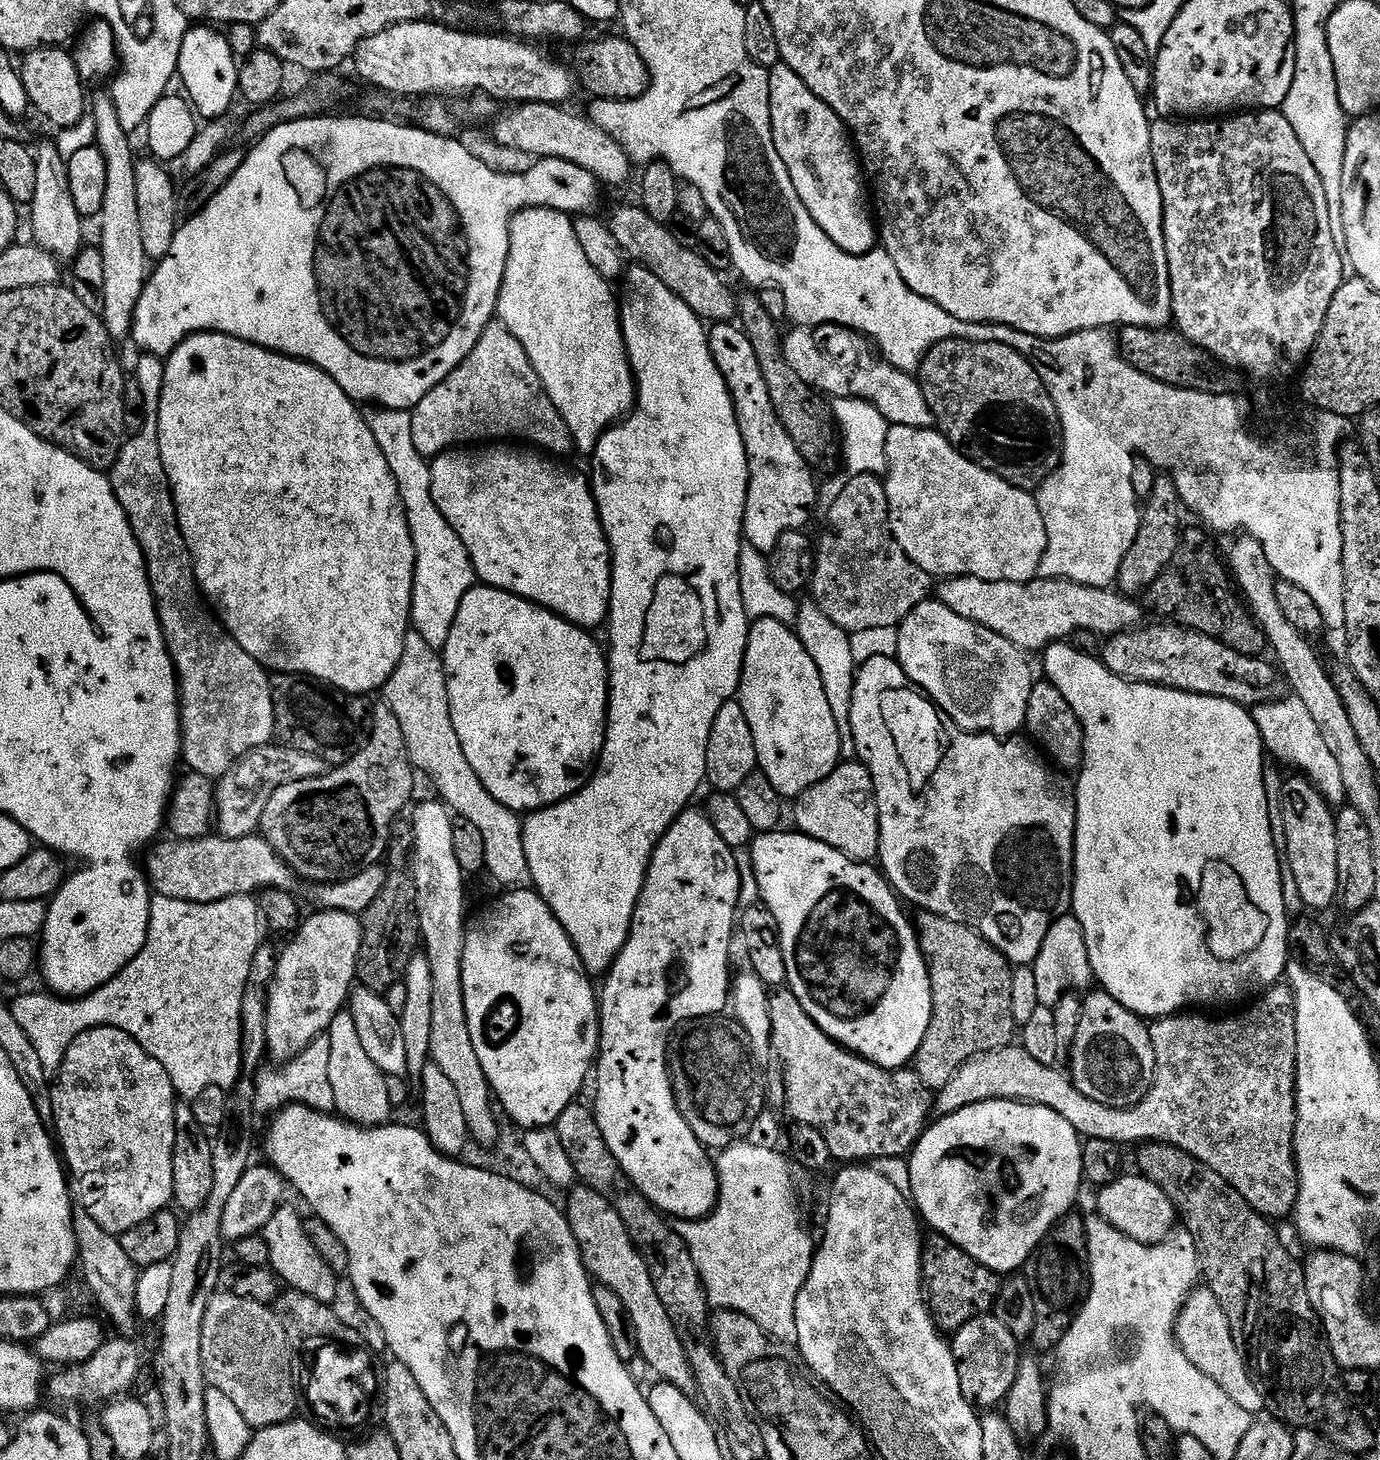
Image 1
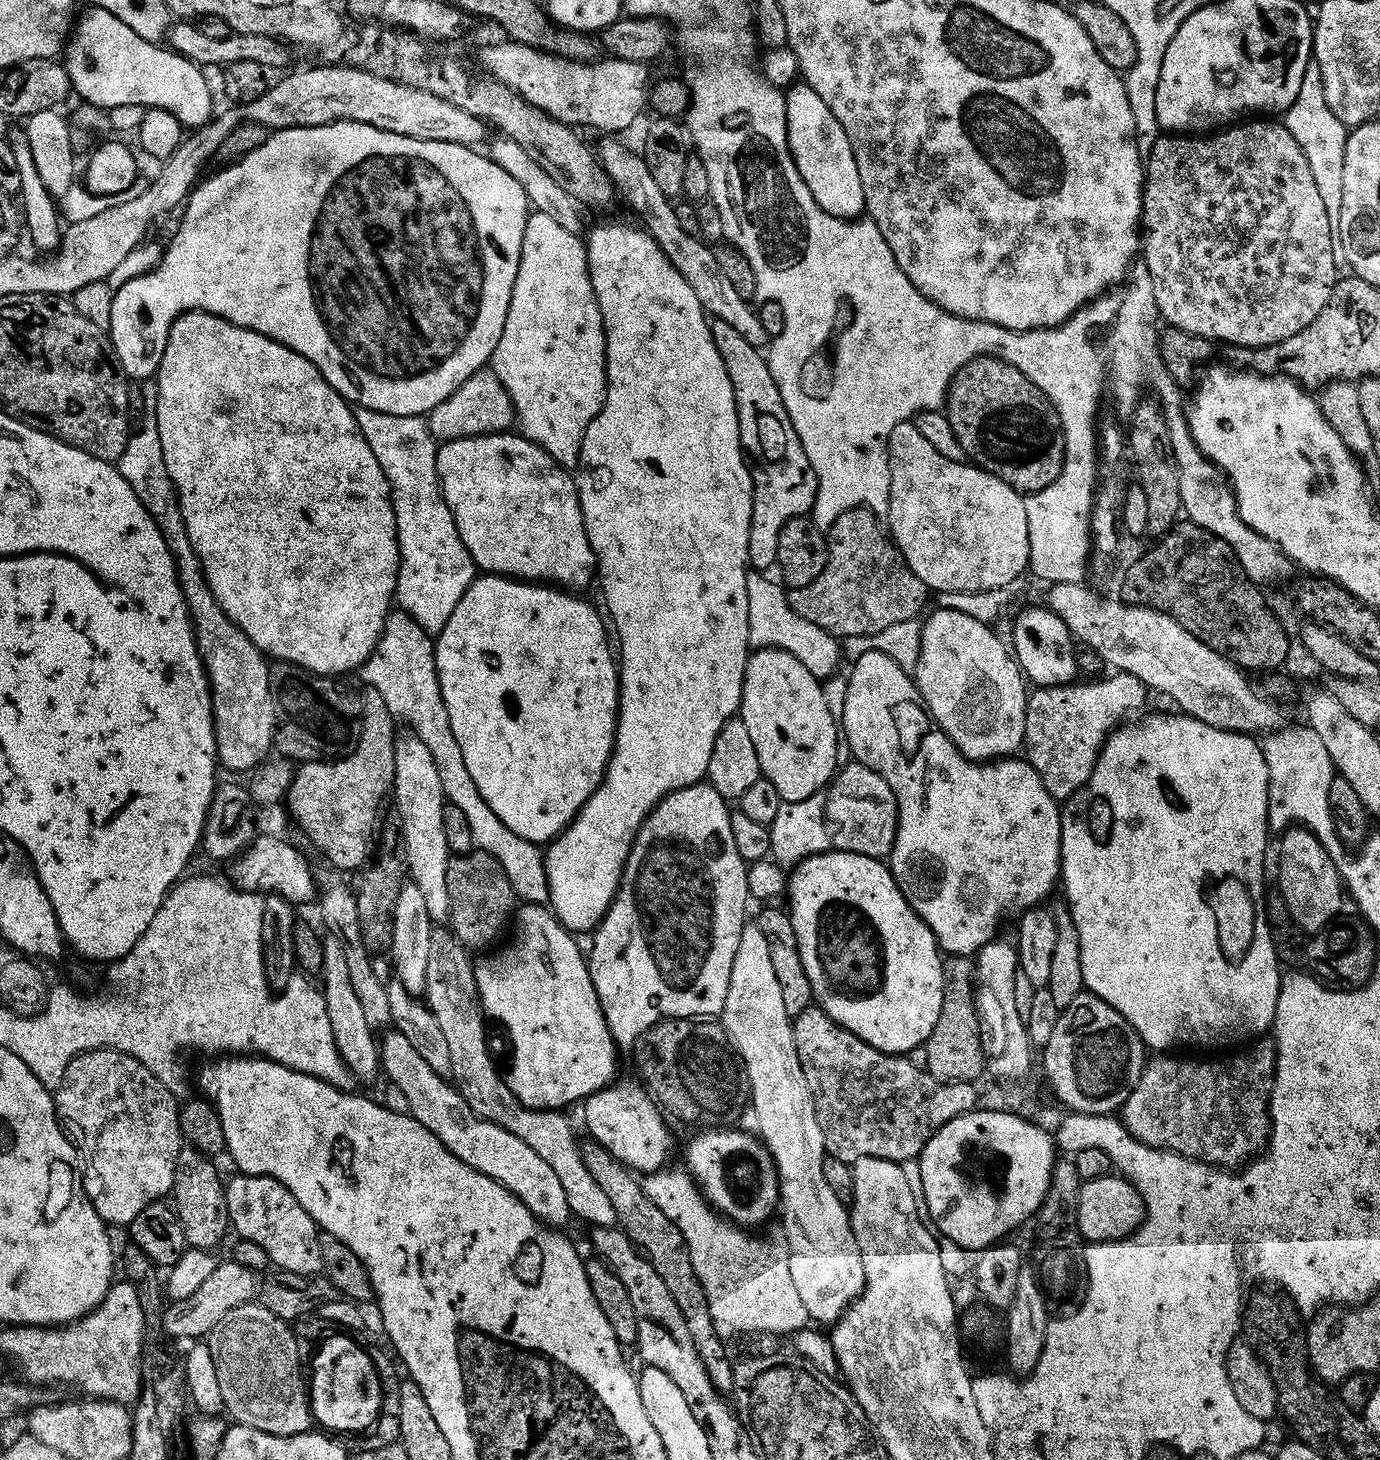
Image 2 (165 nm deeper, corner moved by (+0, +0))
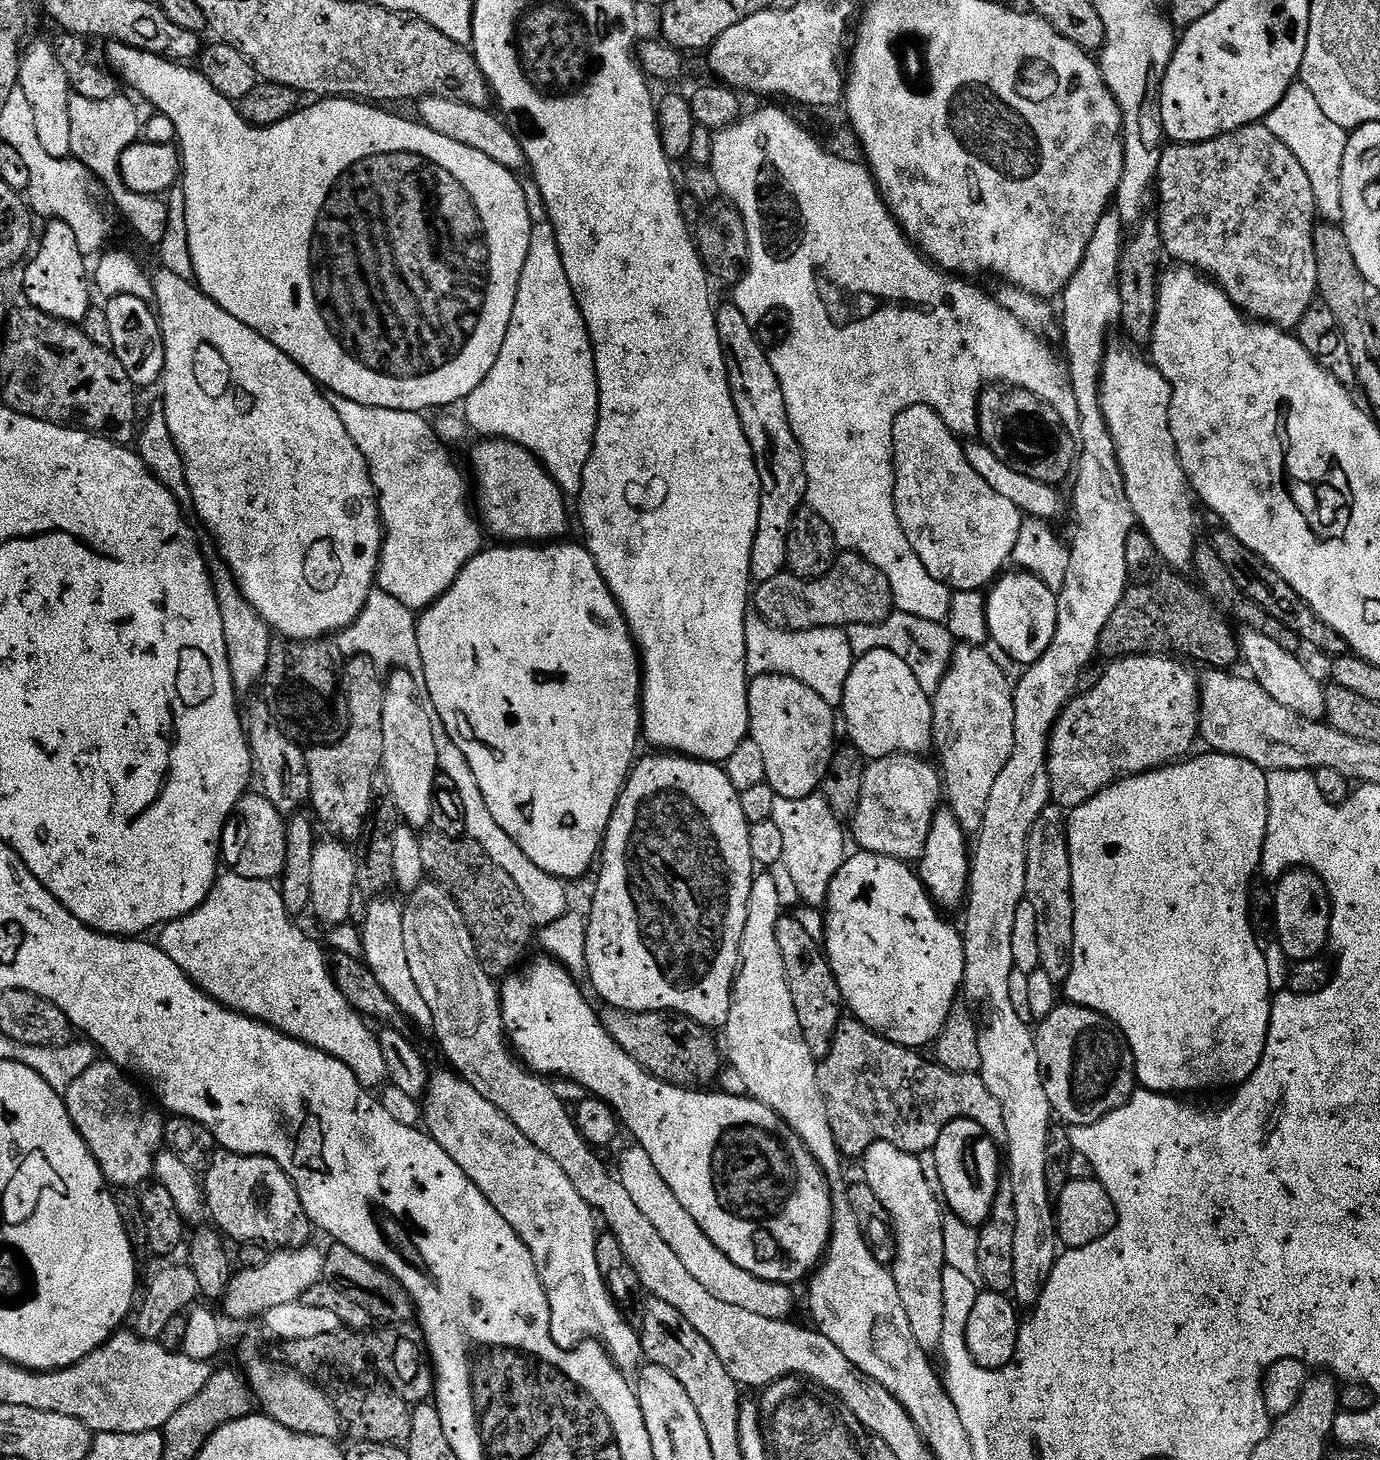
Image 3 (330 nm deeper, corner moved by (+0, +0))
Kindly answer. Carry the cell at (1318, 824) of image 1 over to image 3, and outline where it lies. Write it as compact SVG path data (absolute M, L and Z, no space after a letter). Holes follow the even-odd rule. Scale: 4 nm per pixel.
M1294 868L1275 881L1272 897L1272 916L1274 921L1276 920L1276 940L1280 943L1281 950L1289 956L1289 961L1315 960L1323 953L1320 951L1324 947L1326 949L1329 947L1332 903L1324 883L1307 868Z

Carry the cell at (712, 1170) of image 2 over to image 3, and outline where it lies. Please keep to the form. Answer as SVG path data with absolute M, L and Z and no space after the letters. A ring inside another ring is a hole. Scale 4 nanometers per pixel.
M543 959L536 960L533 964L525 963L519 970L511 973L498 988L504 1030L515 1055L531 1071L545 1078L578 1082L578 1086L582 1086L589 1097L603 1100L604 1103L611 1106L619 1123L623 1127L625 1124L629 1134L636 1139L633 1141L639 1148L646 1150L646 1154L650 1154L650 1162L654 1162L654 1170L658 1170L658 1174L662 1174L662 1182L666 1182L666 1186L670 1186L670 1190L674 1190L674 1198L678 1198L678 1202L682 1202L682 1206L686 1206L686 1214L690 1214L690 1218L694 1218L694 1222L698 1222L698 1226L704 1231L706 1238L710 1238L710 1242L714 1242L714 1246L718 1246L718 1250L722 1250L722 1254L726 1254L726 1258L730 1258L730 1262L734 1262L734 1266L742 1266L742 1270L754 1274L754 1278L762 1278L766 1282L775 1284L796 1286L799 1280L807 1281L821 1267L832 1239L832 1192L828 1188L828 1179L824 1177L824 1171L820 1169L816 1159L808 1153L802 1138L798 1138L798 1134L794 1134L791 1126L777 1112L770 1110L770 1106L766 1106L760 1100L753 1100L747 1095L731 1096L723 1090L679 1088L673 1084L662 1082L656 1076L651 1076L642 1066L638 1066L638 1062L634 1062L634 1058L630 1058L630 1054L626 1054L626 1050L622 1050L622 1046L618 1046L618 1042L614 1042L614 1038L610 1038L610 1034L600 1021L600 1012L588 1005L583 990L576 985L577 977L568 972L564 965L559 964L557 960Z

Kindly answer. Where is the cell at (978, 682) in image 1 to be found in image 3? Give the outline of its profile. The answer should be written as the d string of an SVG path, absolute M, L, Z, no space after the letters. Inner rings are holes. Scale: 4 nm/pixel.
M961 643L959 647L953 651L952 661L946 670L946 674L942 678L942 682L938 686L938 690L931 697L932 702L932 738L934 741L935 751L940 751L940 760L938 759L939 767L942 769L942 788L946 793L946 800L950 803L950 811L954 814L954 818L958 818L958 822L962 826L962 830L966 834L979 833L982 826L982 818L986 814L986 802L990 798L990 790L994 786L994 781L998 779L998 774L1002 774L1006 762L1010 762L1010 754L1014 754L1014 691L1013 681L1008 681L1006 673L1000 669L1000 664L986 652L983 647L976 647L972 644Z

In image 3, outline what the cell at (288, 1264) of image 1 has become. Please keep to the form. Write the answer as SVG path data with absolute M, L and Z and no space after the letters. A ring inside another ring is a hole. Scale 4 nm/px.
M217 1150L207 1172L203 1173L202 1187L207 1215L210 1220L212 1216L211 1223L229 1241L236 1240L237 1245L262 1244L272 1250L309 1247L311 1240L308 1239L314 1233L314 1225L298 1198L298 1190L293 1186L291 1178L284 1173L282 1166L278 1166L278 1162L265 1156L239 1156L236 1152Z

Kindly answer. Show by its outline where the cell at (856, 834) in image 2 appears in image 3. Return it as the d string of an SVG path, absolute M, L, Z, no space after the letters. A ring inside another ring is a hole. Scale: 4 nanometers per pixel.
M897 754L883 756L881 760L871 761L865 767L860 801L856 813L850 818L850 836L853 841L856 839L857 849L905 862L919 861L920 855L926 850L926 840L930 838L930 826L942 804L941 769L933 761L932 765L924 759L928 758L920 754Z

